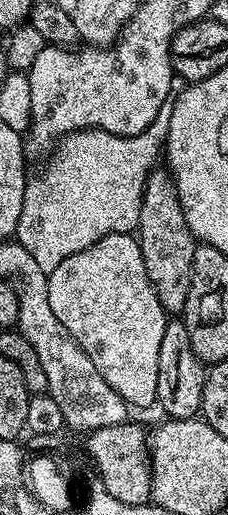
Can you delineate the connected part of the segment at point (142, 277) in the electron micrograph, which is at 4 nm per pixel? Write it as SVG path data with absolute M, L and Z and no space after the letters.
M113 233L101 237L89 249L65 257L57 269L47 276L49 285L49 306L57 313L57 321L75 339L81 349L97 365L97 373L132 408L147 407L157 400L157 356L161 353L161 337L169 318L166 309L157 301L157 293L145 273L138 238L134 234Z

